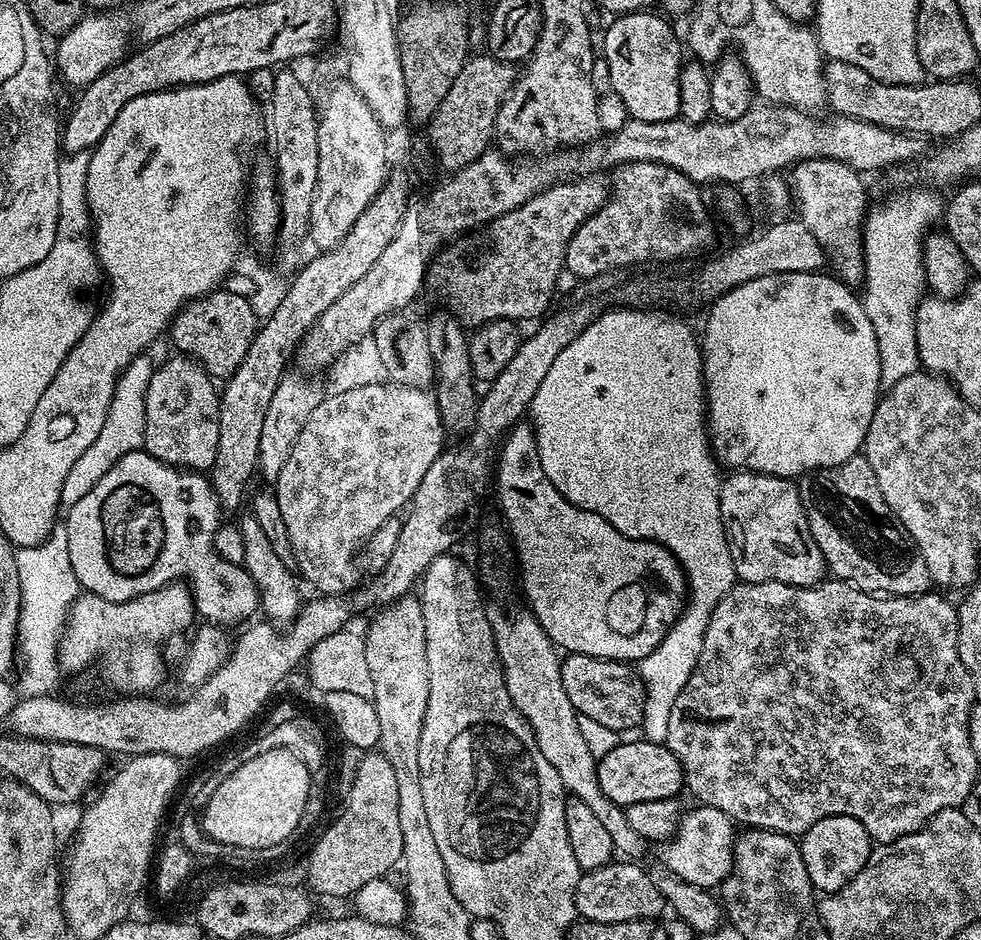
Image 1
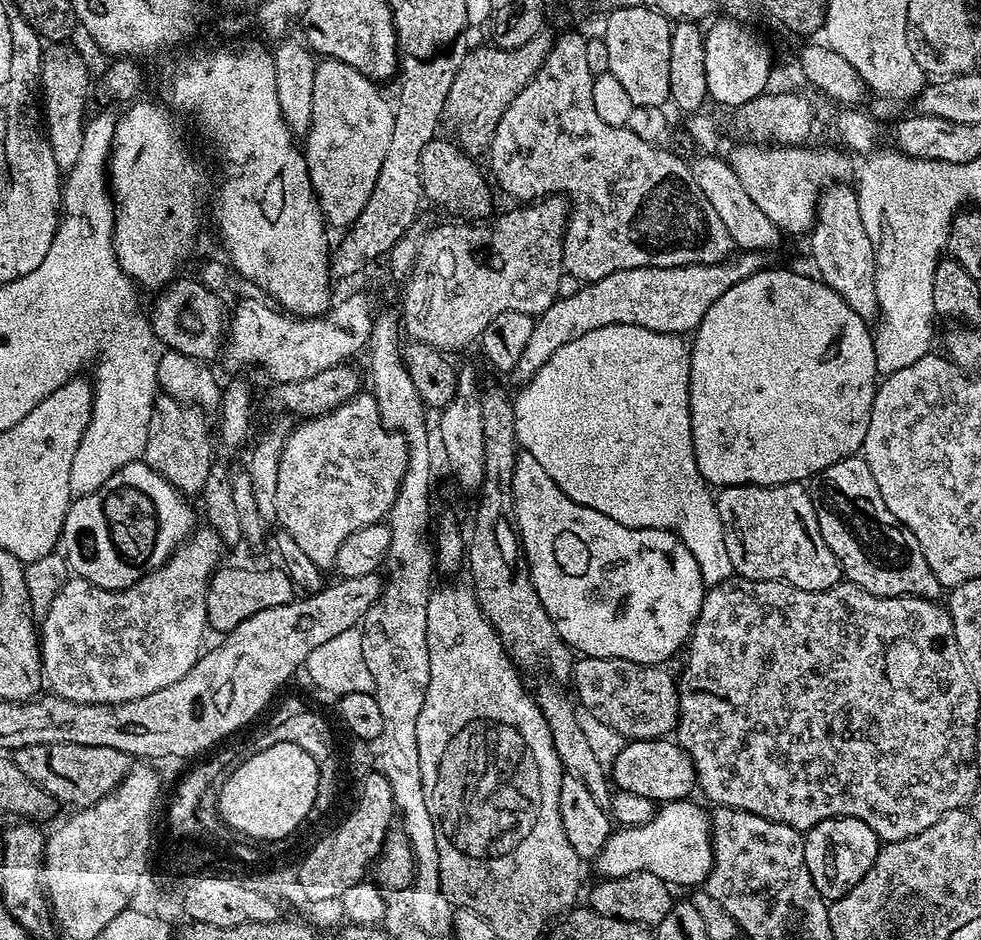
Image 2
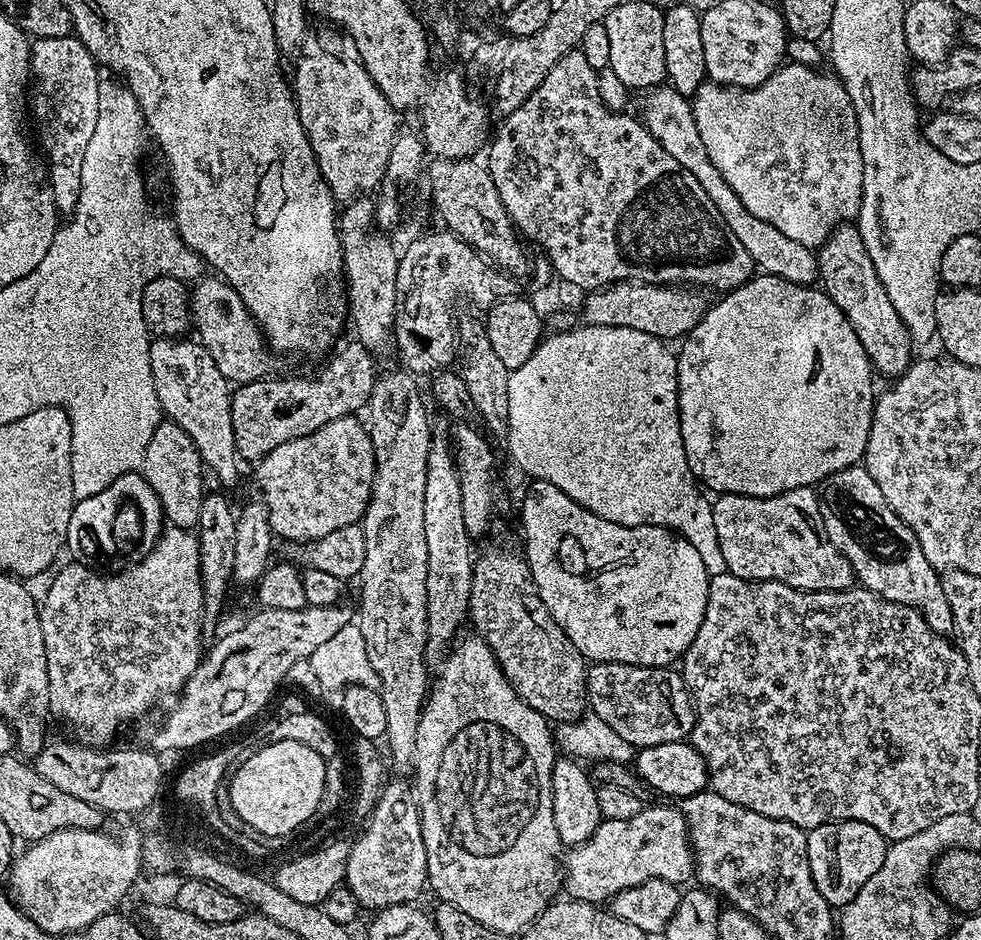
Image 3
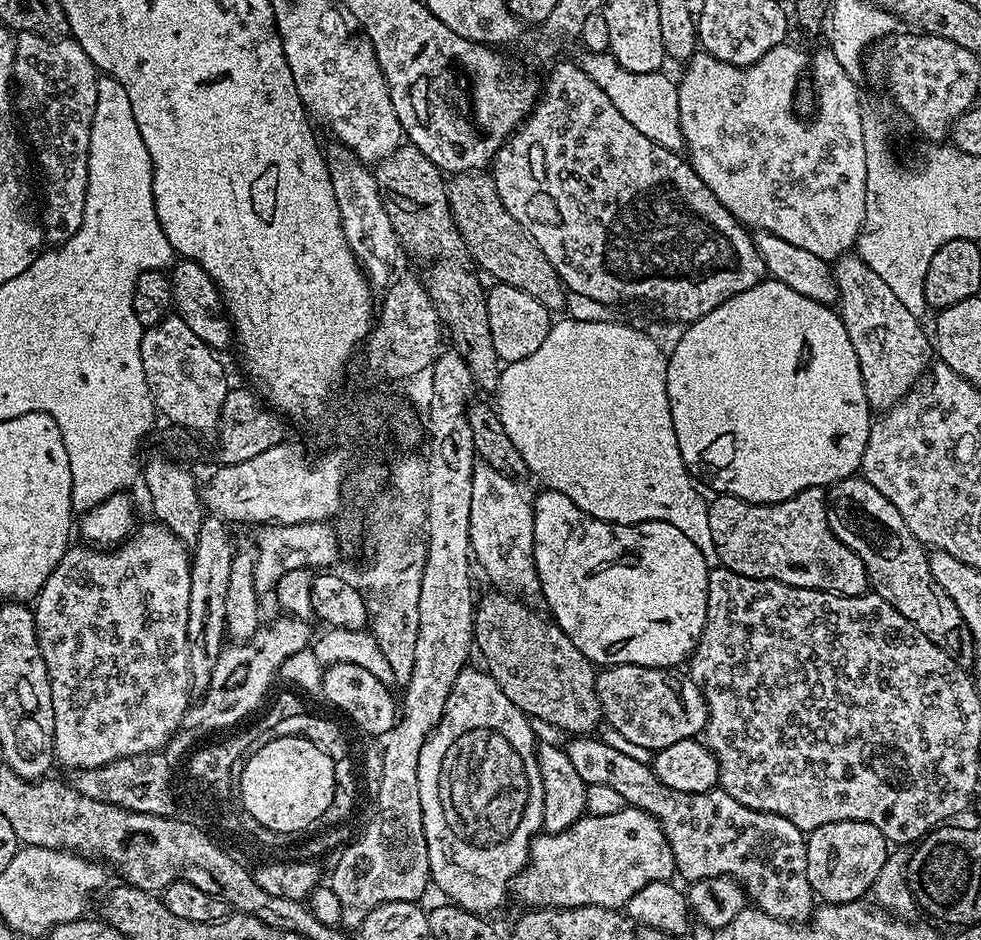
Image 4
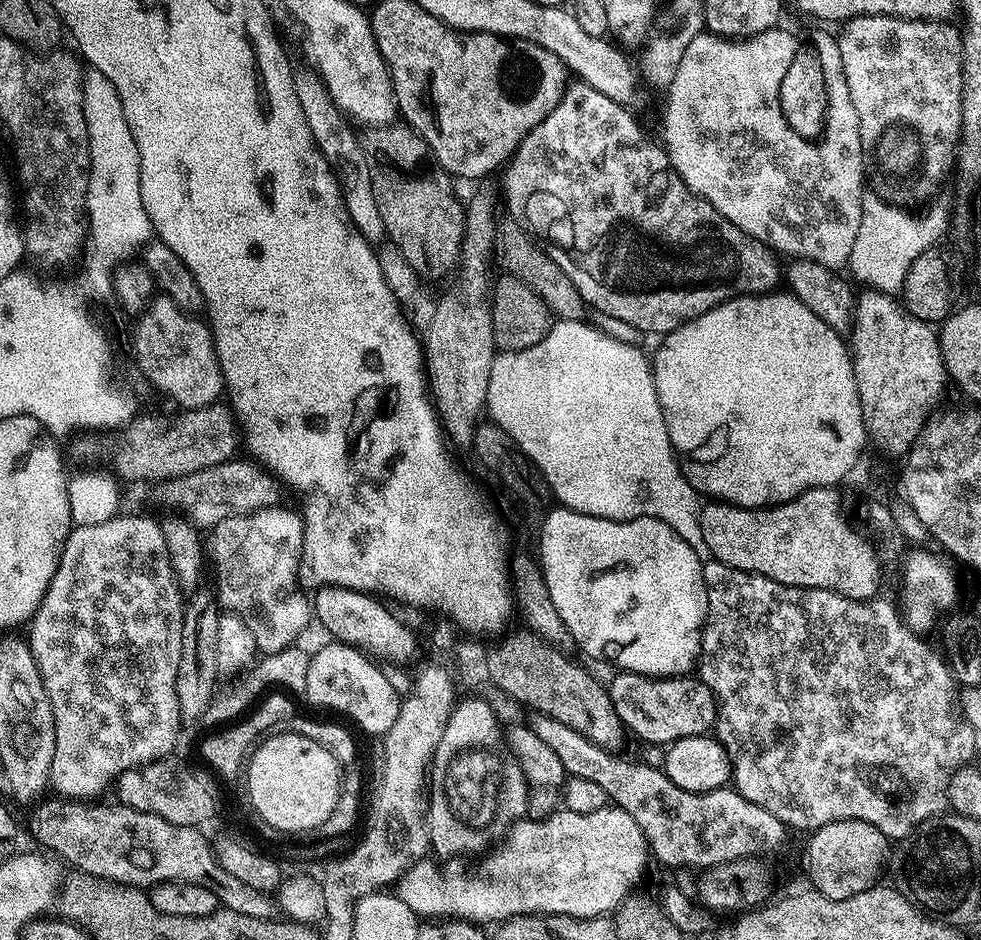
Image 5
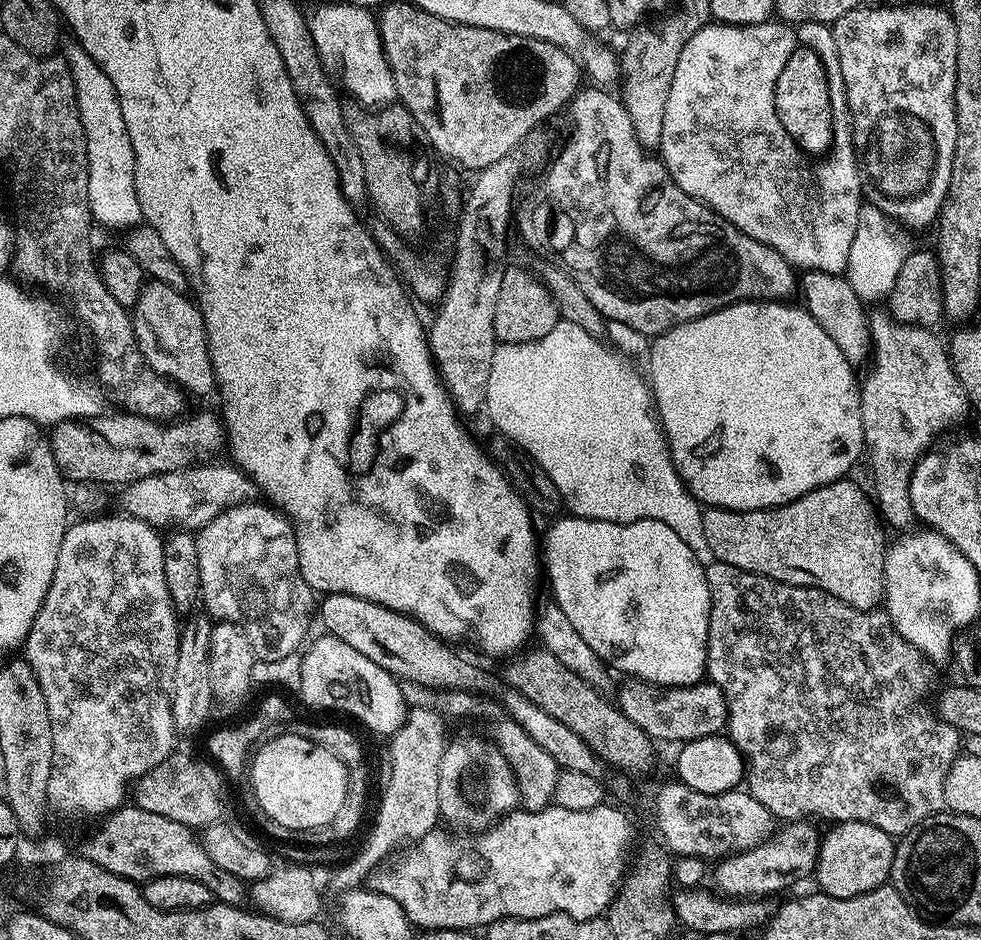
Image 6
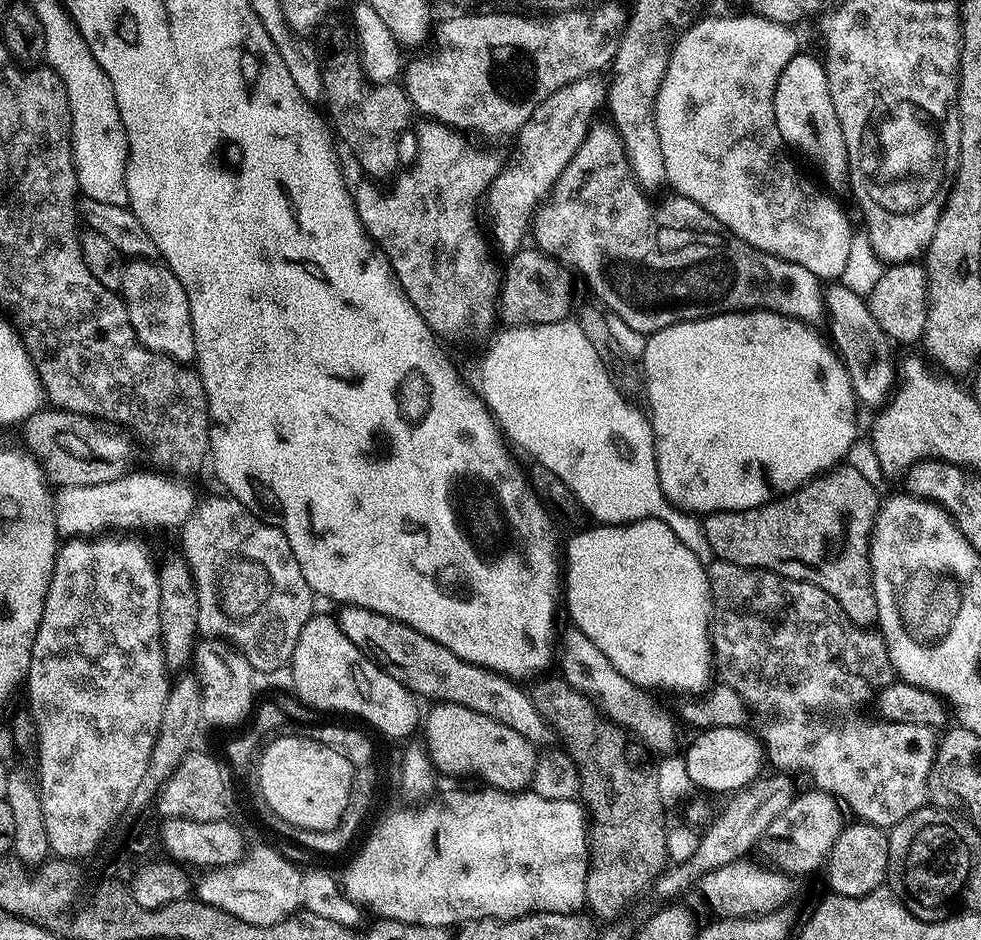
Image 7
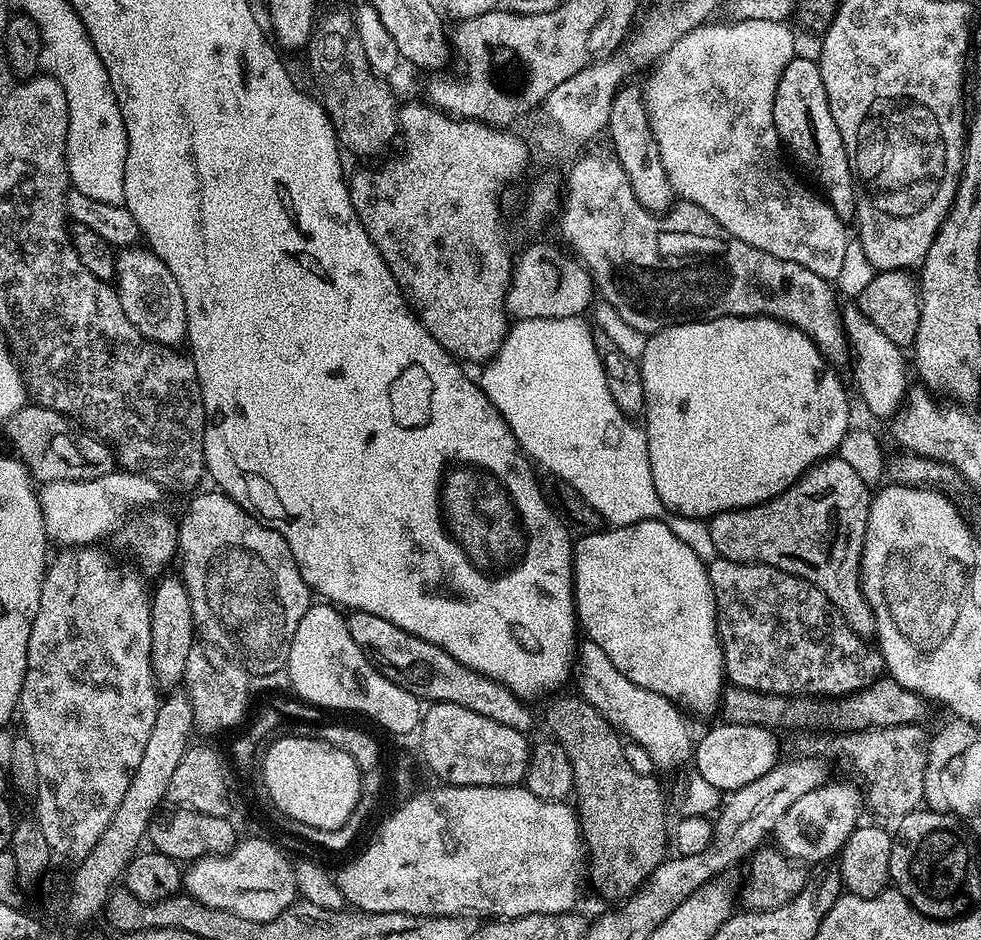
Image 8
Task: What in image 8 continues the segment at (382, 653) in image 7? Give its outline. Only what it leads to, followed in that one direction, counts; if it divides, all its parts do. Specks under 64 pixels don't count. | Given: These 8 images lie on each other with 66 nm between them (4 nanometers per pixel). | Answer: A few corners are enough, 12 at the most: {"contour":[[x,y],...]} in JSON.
{"contour":[[353,611],[377,670],[420,697],[531,733],[531,707],[438,645]]}

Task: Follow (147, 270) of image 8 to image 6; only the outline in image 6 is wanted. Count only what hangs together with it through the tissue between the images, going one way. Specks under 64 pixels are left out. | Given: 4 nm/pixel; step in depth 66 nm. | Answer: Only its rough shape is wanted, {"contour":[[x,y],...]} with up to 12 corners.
{"contour":[[149,279],[132,329],[185,393],[216,388],[200,309]]}

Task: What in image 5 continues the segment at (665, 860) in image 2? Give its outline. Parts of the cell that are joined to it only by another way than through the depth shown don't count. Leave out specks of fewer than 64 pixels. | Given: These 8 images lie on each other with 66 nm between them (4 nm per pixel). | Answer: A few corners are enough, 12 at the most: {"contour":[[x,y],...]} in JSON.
{"contour":[[626,810],[515,825],[484,880],[417,866],[421,918],[608,916],[650,860]]}

